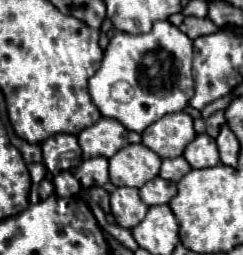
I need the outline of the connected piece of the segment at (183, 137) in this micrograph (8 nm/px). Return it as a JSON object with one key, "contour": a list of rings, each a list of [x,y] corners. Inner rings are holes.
{"contour":[[[184,111],[164,115],[142,133],[142,143],[162,159],[180,157],[186,145],[196,137],[192,117]]]}

